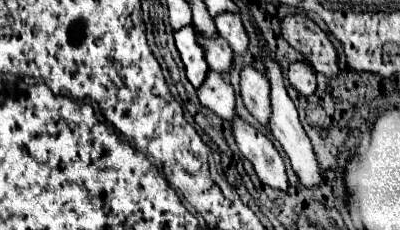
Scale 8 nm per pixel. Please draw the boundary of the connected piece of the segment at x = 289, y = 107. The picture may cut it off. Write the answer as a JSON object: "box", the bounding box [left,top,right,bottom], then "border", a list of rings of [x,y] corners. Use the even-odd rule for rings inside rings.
{"box":[253,21,321,187],"border":[[[253,21],[253,25],[255,25],[257,37],[259,37],[261,63],[263,63],[263,67],[265,67],[265,75],[267,75],[267,79],[269,79],[269,83],[271,83],[271,119],[269,119],[269,123],[267,123],[267,129],[269,129],[269,133],[281,143],[281,147],[283,147],[283,151],[287,153],[287,157],[289,157],[289,161],[291,161],[291,167],[293,167],[293,171],[299,175],[301,183],[303,183],[305,187],[313,187],[313,185],[321,183],[321,173],[319,173],[319,163],[317,163],[317,159],[315,159],[315,155],[313,155],[311,141],[309,141],[305,129],[301,127],[301,121],[299,121],[295,103],[293,103],[293,101],[289,99],[289,95],[287,95],[287,89],[285,89],[285,83],[283,83],[283,71],[281,71],[279,63],[273,59],[271,51],[267,49],[267,41],[261,37],[261,31],[259,31],[259,27],[257,27],[255,21]]]}

